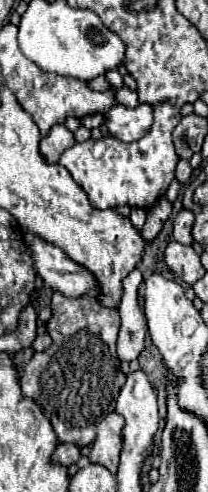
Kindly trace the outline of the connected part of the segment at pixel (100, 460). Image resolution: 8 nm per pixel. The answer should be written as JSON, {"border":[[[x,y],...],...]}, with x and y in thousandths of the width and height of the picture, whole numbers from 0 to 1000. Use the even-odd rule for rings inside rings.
{"border":[[[524,839],[466,864],[466,888],[438,904],[428,937],[514,949],[534,961],[563,961],[572,917],[582,917],[582,872],[591,848],[563,839]]]}

